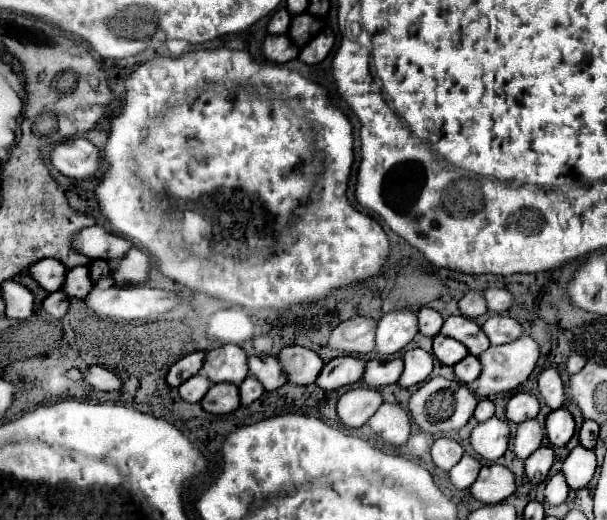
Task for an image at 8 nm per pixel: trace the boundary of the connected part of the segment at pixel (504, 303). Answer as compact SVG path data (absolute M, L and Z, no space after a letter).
M488 288L488 290L484 290L484 298L486 298L490 312L502 314L512 306L512 294L504 288Z

